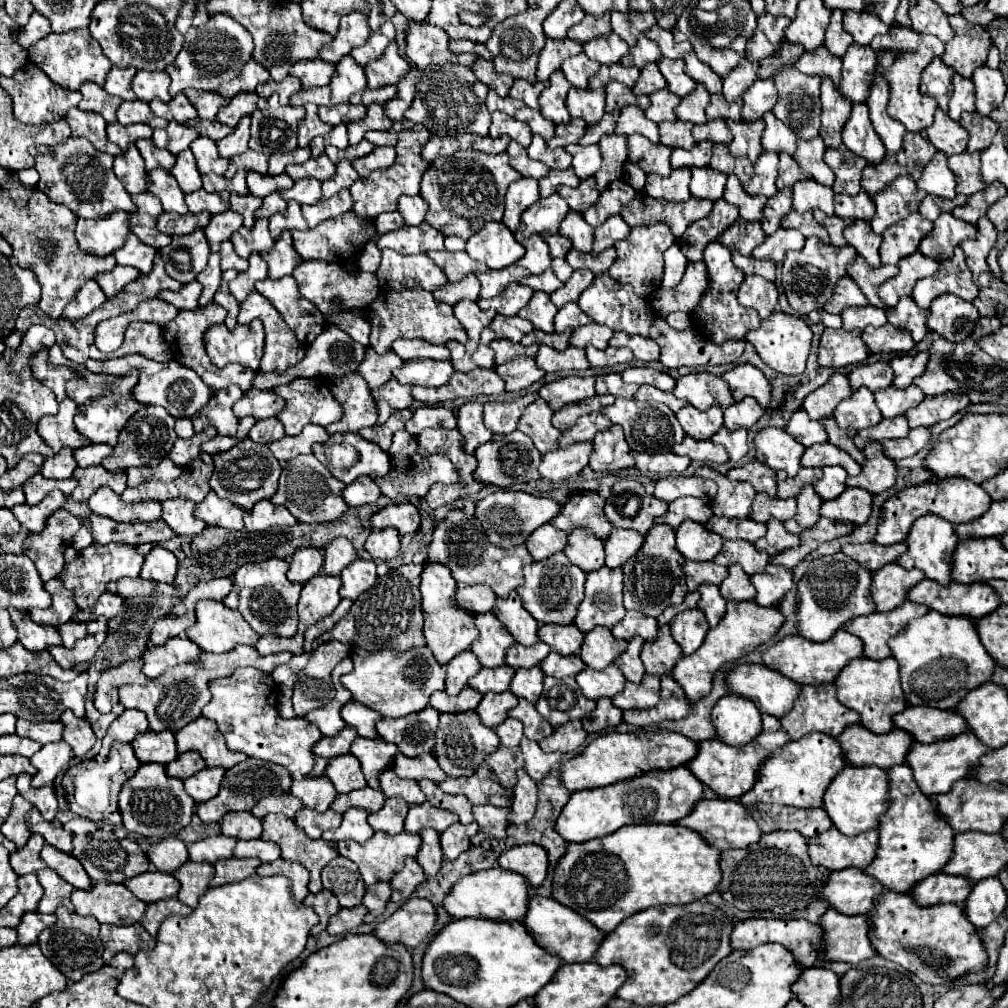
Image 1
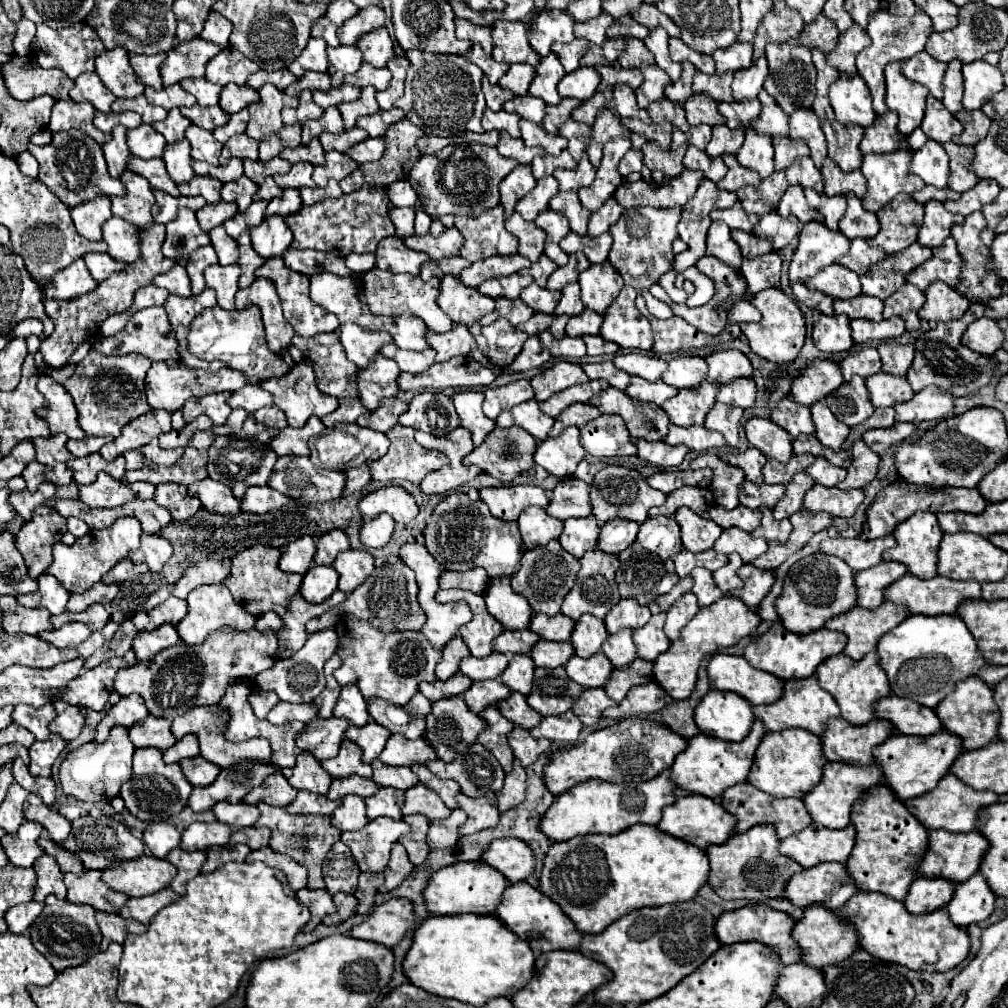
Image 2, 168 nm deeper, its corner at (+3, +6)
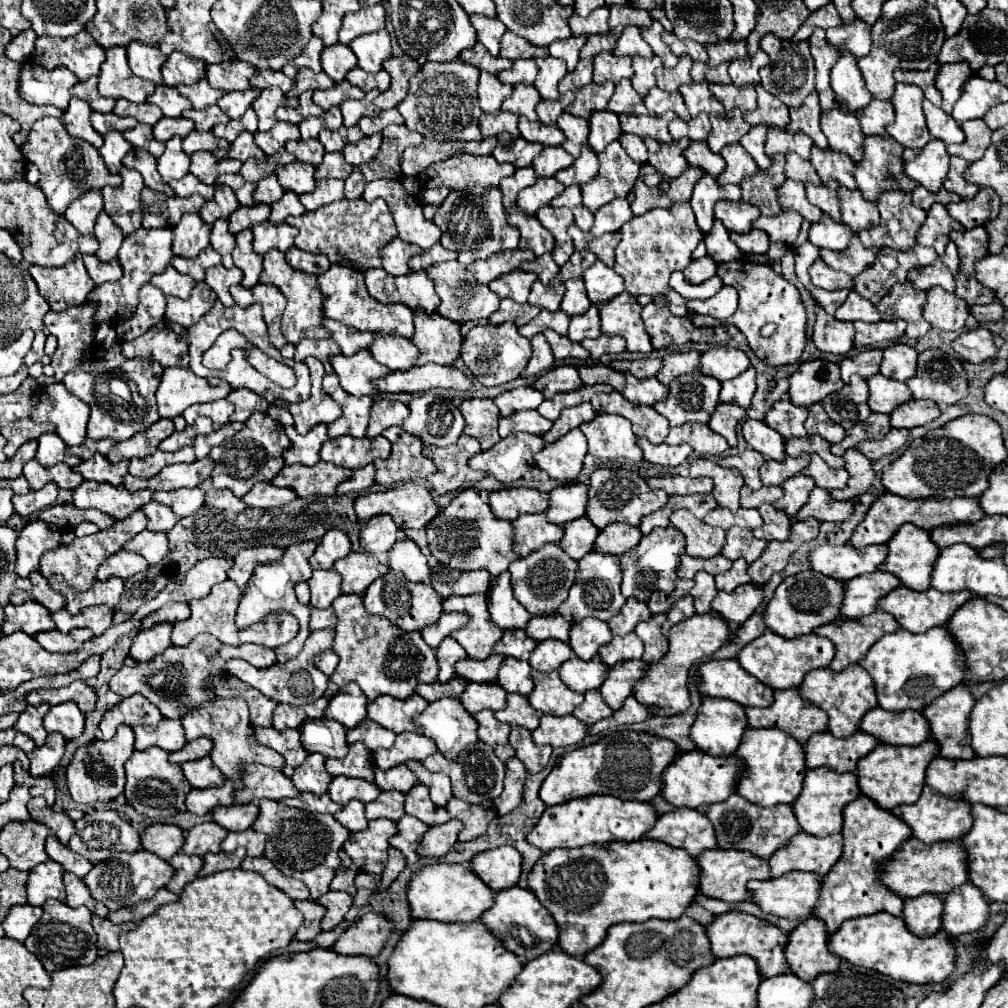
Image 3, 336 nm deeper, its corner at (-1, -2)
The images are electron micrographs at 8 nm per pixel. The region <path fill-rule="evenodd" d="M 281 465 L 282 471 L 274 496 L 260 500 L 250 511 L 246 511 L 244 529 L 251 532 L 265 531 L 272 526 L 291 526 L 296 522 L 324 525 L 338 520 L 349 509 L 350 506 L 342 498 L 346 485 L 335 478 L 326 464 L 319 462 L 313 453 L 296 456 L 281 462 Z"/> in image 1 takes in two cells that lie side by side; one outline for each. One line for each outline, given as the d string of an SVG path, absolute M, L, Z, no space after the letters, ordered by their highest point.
M313 453L296 456L292 460L281 462L281 465L278 488L270 502L285 506L285 509L289 510L298 522L309 525L328 524L341 518L349 509L350 506L342 498L346 485L335 478L334 474L327 469L326 464L319 462Z
M263 499L253 505L250 511L246 511L244 517L244 529L265 531L272 526L291 526L298 522L285 506L275 505L270 499Z

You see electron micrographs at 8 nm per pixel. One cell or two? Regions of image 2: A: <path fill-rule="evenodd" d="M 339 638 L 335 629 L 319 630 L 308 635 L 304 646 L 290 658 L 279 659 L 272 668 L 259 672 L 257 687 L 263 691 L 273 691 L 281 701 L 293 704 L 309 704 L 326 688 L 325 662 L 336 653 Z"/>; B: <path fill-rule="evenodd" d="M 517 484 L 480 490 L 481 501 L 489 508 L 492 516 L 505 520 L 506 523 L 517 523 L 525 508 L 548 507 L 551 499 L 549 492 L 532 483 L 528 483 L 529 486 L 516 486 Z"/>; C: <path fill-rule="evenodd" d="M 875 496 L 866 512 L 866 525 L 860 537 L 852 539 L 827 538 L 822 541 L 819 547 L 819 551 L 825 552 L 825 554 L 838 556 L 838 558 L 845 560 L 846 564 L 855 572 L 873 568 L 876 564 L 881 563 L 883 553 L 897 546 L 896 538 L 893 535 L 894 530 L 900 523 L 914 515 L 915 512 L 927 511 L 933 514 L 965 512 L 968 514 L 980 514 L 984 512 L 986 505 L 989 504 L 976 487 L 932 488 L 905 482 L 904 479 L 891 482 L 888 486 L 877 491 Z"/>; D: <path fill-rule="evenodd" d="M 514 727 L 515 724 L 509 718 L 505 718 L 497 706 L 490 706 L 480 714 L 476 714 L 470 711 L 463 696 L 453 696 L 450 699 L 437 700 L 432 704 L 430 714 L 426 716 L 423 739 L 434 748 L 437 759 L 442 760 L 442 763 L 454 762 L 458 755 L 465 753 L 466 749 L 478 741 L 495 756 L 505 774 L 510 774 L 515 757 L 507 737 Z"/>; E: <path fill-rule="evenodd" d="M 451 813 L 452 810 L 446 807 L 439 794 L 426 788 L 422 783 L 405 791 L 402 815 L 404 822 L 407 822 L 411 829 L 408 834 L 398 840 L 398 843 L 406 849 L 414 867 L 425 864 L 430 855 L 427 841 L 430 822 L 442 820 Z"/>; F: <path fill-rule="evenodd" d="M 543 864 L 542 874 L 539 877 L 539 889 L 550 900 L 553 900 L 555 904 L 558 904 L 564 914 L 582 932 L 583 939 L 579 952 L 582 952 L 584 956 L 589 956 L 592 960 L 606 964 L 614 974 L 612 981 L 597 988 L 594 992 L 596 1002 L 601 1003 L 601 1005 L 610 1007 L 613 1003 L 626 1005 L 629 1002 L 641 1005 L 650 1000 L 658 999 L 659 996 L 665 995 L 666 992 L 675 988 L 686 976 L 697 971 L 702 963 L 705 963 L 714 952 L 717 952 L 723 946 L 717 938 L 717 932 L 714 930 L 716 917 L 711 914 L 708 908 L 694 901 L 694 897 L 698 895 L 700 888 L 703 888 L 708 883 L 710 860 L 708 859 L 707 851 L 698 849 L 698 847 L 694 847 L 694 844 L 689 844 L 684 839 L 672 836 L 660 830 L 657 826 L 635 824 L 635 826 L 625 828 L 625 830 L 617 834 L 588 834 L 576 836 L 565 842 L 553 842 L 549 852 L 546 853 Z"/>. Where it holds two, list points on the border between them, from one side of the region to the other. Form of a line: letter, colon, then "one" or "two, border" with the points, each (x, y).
A: one
B: one
C: two, border (892, 535), (888, 534), (867, 539), (860, 537)
D: two, border (479, 714), (487, 723), (487, 726), (477, 737), (477, 740)
E: two, border (403, 816), (421, 814), (430, 821)
F: two, border (693, 899), (665, 903), (663, 905), (642, 906), (621, 915), (598, 933), (583, 935)

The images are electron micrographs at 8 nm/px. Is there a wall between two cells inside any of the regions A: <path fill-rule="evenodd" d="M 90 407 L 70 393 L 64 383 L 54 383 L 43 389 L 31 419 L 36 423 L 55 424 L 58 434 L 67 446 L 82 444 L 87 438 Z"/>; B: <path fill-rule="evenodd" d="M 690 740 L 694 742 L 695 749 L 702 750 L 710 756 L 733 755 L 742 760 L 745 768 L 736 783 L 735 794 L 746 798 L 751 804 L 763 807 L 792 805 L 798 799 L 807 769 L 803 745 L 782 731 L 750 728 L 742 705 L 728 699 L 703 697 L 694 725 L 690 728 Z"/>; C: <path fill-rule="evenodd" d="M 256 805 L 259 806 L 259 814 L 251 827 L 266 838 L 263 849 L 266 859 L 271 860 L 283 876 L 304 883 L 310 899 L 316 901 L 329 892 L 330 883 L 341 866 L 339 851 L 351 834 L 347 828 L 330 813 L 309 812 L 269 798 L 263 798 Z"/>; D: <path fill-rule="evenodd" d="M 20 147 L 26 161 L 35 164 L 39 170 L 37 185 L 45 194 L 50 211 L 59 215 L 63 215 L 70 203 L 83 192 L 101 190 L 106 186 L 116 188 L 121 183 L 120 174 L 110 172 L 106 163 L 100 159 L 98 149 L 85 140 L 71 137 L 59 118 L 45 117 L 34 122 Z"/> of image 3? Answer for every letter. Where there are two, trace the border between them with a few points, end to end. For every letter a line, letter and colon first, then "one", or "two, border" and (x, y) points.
A: one
B: two, border (749, 727), (741, 735), (739, 744), (732, 752), (733, 754)
C: one
D: one

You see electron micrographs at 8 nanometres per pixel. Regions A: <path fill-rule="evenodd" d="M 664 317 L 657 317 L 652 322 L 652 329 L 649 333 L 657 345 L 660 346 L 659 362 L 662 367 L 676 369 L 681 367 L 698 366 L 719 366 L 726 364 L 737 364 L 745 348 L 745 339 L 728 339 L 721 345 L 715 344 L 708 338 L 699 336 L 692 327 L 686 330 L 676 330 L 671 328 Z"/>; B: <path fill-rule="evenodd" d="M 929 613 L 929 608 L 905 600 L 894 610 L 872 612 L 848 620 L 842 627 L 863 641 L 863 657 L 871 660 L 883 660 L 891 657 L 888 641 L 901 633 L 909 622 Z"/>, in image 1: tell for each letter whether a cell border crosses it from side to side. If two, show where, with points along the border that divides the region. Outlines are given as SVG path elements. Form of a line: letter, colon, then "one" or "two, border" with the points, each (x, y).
A: one
B: one

